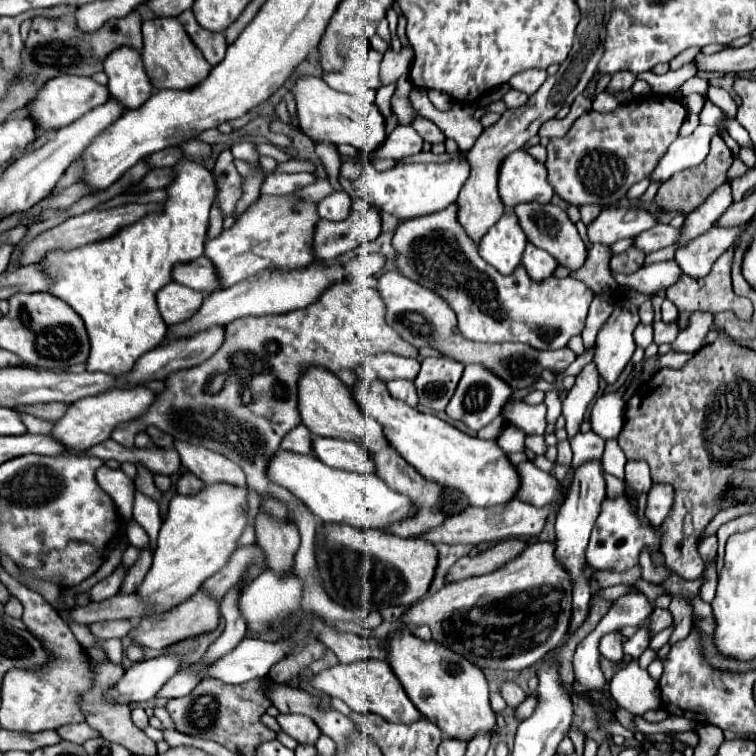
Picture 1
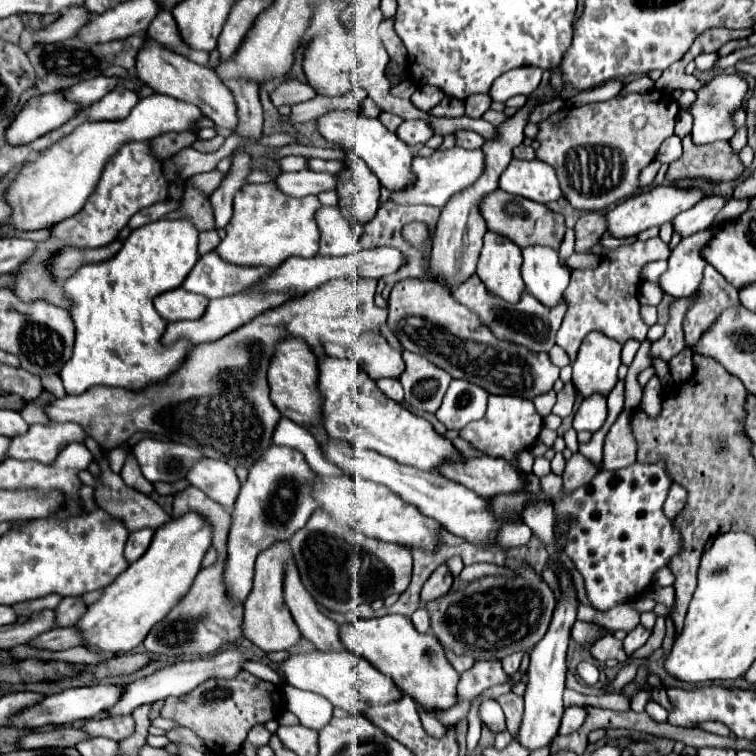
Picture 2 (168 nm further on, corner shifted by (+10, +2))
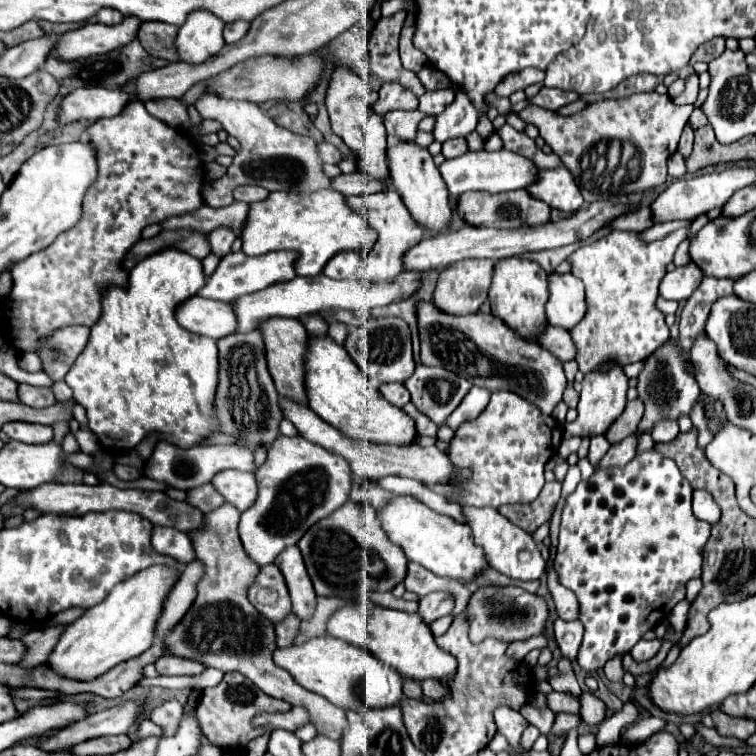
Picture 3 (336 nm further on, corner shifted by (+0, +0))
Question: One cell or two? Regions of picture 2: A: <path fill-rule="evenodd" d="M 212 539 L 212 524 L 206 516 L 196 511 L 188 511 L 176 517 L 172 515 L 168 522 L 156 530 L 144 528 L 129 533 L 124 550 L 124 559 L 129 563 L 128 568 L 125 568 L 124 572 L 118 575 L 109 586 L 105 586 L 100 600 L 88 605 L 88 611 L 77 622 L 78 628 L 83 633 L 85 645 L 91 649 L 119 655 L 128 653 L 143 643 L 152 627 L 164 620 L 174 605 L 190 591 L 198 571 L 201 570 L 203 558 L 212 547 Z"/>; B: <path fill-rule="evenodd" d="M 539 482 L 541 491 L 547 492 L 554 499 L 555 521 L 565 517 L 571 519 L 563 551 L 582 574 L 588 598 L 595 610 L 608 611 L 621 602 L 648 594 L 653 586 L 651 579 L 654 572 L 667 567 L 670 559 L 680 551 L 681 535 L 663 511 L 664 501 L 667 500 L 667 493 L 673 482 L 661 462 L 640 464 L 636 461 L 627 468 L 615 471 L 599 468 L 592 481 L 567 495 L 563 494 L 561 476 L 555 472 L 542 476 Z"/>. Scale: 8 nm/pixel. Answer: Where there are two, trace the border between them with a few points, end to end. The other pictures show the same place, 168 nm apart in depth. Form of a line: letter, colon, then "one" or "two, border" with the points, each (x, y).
A: two, border (154, 530), (145, 552), (129, 564)
B: one

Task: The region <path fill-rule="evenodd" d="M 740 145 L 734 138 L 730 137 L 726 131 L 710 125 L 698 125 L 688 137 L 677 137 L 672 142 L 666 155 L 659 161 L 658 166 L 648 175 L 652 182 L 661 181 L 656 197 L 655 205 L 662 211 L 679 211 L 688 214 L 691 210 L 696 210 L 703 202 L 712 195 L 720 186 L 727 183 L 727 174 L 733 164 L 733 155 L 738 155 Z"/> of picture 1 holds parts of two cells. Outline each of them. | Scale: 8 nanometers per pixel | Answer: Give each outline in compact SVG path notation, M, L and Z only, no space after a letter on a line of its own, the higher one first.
M698 125L688 137L677 137L672 142L666 155L659 161L658 166L648 175L652 182L667 182L675 173L685 168L698 166L709 153L713 137L720 137L733 152L738 155L740 145L726 131L710 125Z
M713 137L709 153L702 163L675 173L667 182L661 184L655 197L656 207L662 211L679 211L684 215L696 210L715 190L727 183L727 174L732 164L733 152L720 137Z

